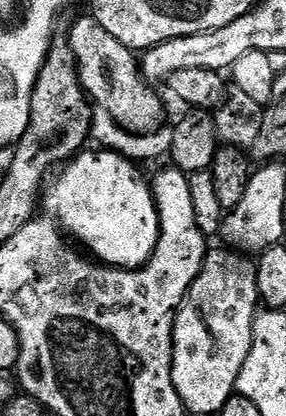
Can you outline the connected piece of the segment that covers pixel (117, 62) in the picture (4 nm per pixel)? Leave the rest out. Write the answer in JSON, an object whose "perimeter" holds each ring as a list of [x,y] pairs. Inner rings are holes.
{"perimeter":[[[93,16],[76,19],[71,26],[68,26],[68,37],[72,52],[76,56],[78,79],[82,81],[82,89],[92,99],[93,105],[94,102],[98,105],[99,111],[112,116],[112,120],[116,120],[116,124],[120,124],[120,128],[133,134],[151,134],[153,130],[157,130],[163,125],[162,102],[158,99],[157,92],[154,91],[157,89],[142,77],[140,62],[135,51],[120,44],[120,40],[116,40],[116,36],[112,36],[112,32],[107,32]]]}

